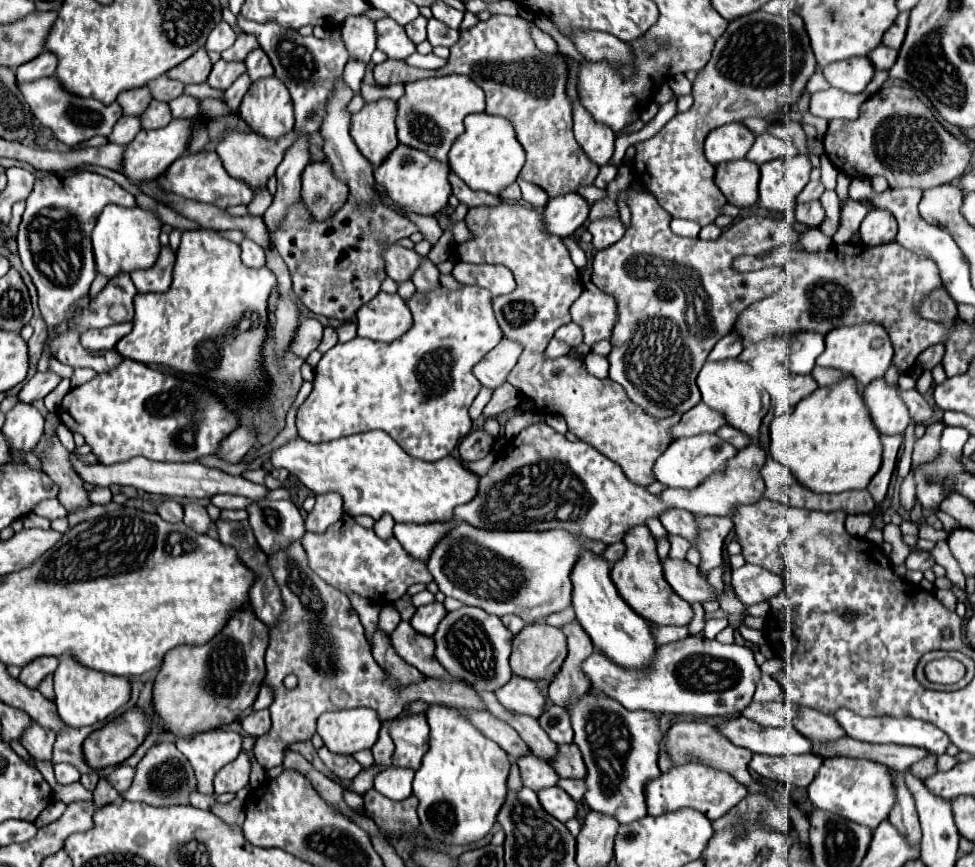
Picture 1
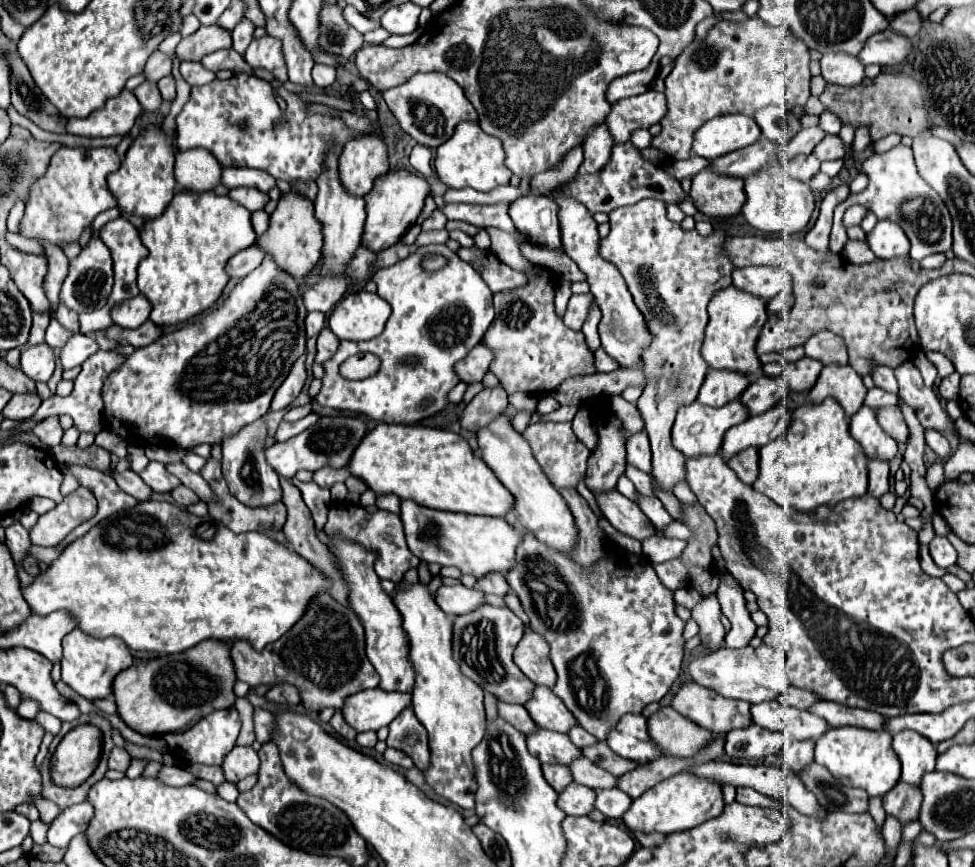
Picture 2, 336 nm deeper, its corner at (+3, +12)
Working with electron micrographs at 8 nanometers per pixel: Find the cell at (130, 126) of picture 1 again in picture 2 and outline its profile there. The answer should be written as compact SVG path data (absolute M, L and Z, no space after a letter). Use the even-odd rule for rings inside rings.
M145 80L141 86L137 86L133 90L133 94L137 96L139 104L143 104L143 110L145 112L155 112L161 106L161 102L163 102L157 84L151 82L151 80Z

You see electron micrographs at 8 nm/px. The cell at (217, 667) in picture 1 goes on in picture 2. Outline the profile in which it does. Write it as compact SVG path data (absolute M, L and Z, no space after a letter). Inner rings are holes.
M205 640L187 652L143 660L119 672L113 680L117 716L143 736L185 732L203 716L233 706L235 680L229 646L219 640Z

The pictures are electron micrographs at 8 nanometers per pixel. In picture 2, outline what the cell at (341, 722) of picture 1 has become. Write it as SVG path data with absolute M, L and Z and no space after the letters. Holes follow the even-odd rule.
M369 688L345 700L343 716L351 728L357 732L367 732L389 726L407 706L411 706L411 694L407 692Z

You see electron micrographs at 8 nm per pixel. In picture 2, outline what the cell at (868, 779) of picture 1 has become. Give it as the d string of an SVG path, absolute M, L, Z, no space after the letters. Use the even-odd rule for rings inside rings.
M853 726L829 728L817 738L815 760L829 768L837 780L847 786L865 788L869 796L883 796L901 776L901 764L891 748L891 734L887 730L863 730Z

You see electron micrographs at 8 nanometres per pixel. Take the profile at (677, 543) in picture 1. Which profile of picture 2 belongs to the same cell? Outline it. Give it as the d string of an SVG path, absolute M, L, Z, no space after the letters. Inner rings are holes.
M627 464L627 468L625 468L625 476L635 484L635 488L637 488L637 492L639 494L645 494L645 496L653 496L653 486L651 486L651 478L645 474L645 472L641 472L641 470L637 470L637 468L633 468L631 464Z

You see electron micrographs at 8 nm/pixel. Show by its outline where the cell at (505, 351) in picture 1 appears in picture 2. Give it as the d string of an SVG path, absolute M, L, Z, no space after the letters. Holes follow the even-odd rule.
M477 344L463 360L459 360L455 364L455 374L461 382L465 384L473 384L473 382L481 382L485 372L489 370L493 356L491 350L483 344Z

